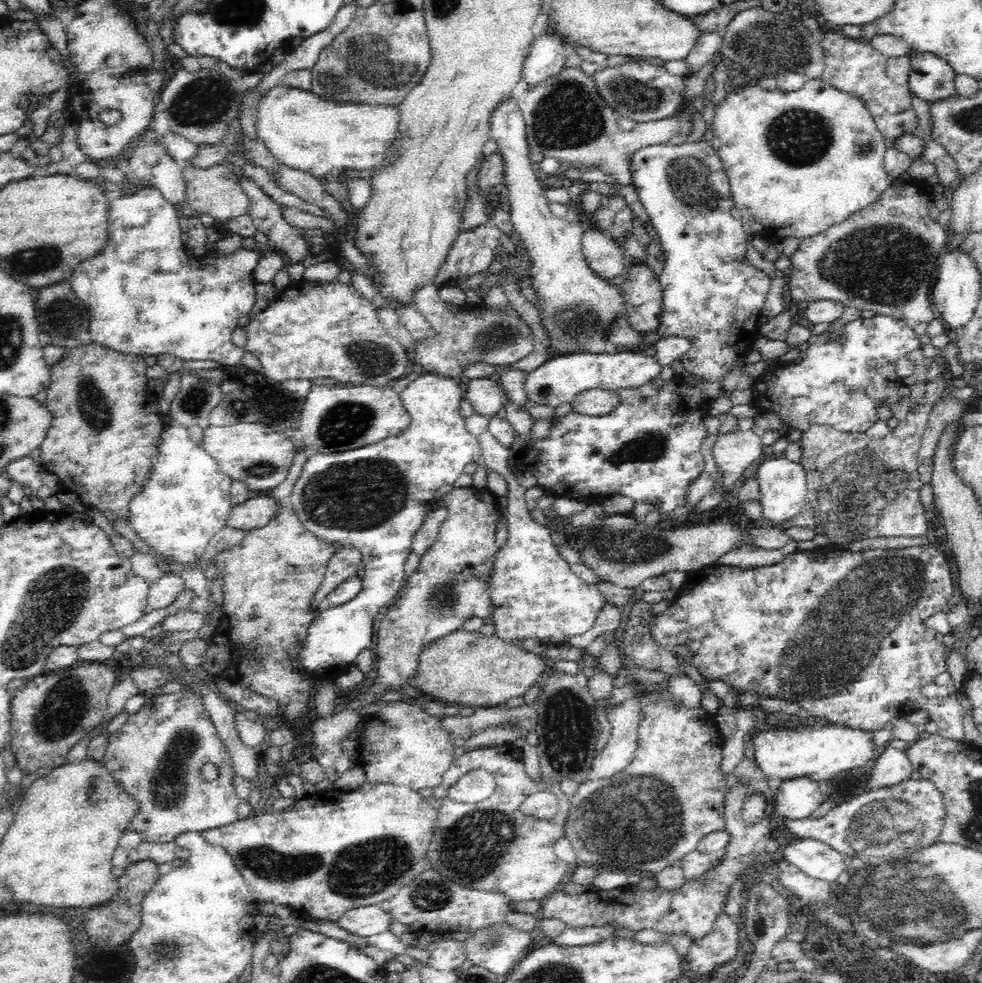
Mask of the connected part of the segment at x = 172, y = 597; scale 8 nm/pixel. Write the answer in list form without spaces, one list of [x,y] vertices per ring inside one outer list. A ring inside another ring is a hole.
[[[164,572],[164,574],[149,586],[147,608],[158,610],[176,602],[176,598],[186,590],[184,578],[180,574]]]

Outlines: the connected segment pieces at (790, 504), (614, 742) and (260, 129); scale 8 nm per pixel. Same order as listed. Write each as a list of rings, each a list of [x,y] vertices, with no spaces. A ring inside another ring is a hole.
[[[784,456],[765,460],[756,474],[759,501],[762,506],[762,522],[777,525],[794,518],[804,508],[808,497],[807,473],[800,462],[792,462]]]
[[[626,700],[618,706],[604,705],[604,714],[608,718],[612,726],[612,736],[606,746],[595,754],[590,778],[592,779],[609,779],[617,774],[620,774],[635,757],[636,749],[638,748],[638,728],[640,722],[644,720],[644,709],[638,705],[636,700]]]
[[[283,82],[267,88],[253,106],[256,126],[256,138],[264,142],[268,150],[280,161],[280,164],[316,175],[322,182],[347,168],[372,170],[381,167],[385,160],[389,144],[396,138],[399,123],[398,108],[352,108],[328,104],[323,98],[311,91],[286,86]]]

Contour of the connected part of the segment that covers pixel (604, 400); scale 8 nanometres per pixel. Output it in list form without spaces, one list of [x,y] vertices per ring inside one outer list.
[[[590,388],[572,398],[575,412],[592,416],[604,416],[619,404],[620,397],[615,391]]]

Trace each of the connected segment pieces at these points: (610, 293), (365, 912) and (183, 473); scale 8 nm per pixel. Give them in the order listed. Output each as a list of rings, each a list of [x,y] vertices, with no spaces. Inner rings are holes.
[[[512,95],[500,99],[489,114],[489,126],[490,139],[496,141],[496,151],[503,164],[503,183],[508,187],[511,204],[509,213],[513,230],[520,235],[521,242],[527,250],[529,262],[531,262],[531,284],[536,292],[538,304],[536,310],[540,312],[544,327],[549,330],[550,337],[553,339],[553,346],[549,353],[552,357],[578,351],[603,353],[606,344],[604,332],[610,328],[610,321],[616,315],[625,316],[624,298],[620,294],[620,288],[611,286],[609,280],[597,278],[584,262],[583,254],[581,254],[581,240],[586,229],[582,221],[574,216],[570,220],[559,219],[549,209],[547,189],[542,185],[543,180],[540,180],[538,172],[534,170],[536,163],[532,162],[532,156],[530,156],[533,150],[528,143],[526,121],[524,121],[524,113],[518,105],[518,100]]]
[[[360,906],[344,912],[336,923],[357,936],[368,938],[390,931],[395,918],[385,906]]]
[[[171,425],[161,432],[154,464],[143,488],[129,498],[126,521],[132,532],[146,542],[146,546],[178,564],[188,564],[201,558],[210,540],[227,525],[228,515],[233,508],[229,497],[232,482],[221,472],[216,460],[189,437],[189,430],[185,426]]]

